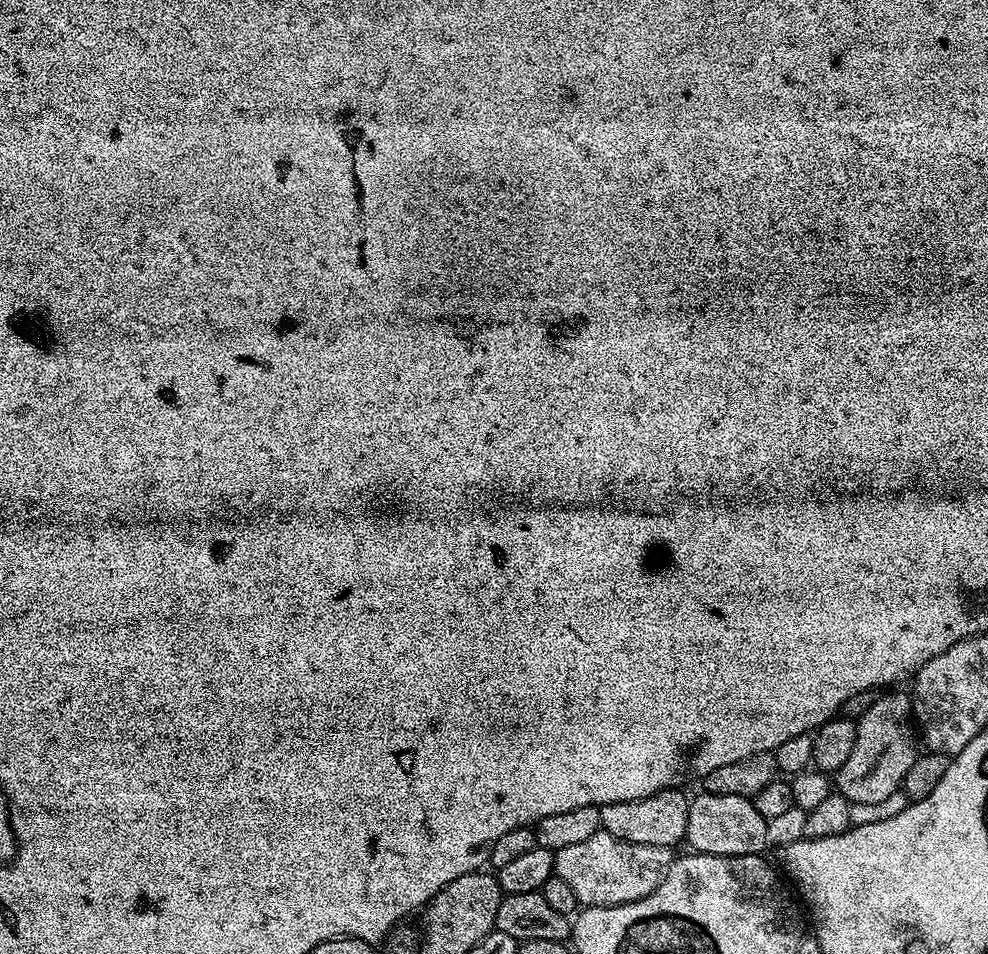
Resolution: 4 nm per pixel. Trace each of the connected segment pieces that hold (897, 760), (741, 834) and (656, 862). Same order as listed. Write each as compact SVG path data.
M888 690L877 695L870 710L856 720L854 751L834 774L835 791L852 804L858 802L882 802L890 794L901 791L904 779L914 766L918 755L918 732L914 727L912 697L907 691Z
M701 791L688 801L684 840L693 853L711 856L758 856L769 847L768 820L758 814L751 798L738 794L710 794Z
M598 831L586 842L562 846L555 852L554 874L574 890L577 901L584 906L614 906L646 898L660 884L674 859L673 849L666 846L642 846L622 842L606 831Z

